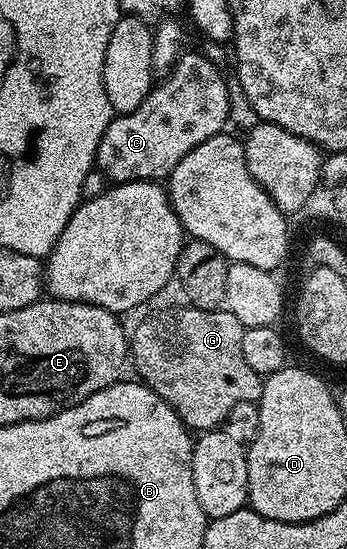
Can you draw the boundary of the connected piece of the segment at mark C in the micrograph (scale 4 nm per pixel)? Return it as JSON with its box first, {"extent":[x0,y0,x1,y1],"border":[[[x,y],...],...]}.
{"extent":[95,51,232,184],"border":[[[185,51],[179,63],[165,75],[138,106],[138,110],[113,115],[96,151],[95,167],[112,184],[139,180],[167,181],[168,175],[206,138],[225,131],[232,96],[220,68],[200,52]]]}

